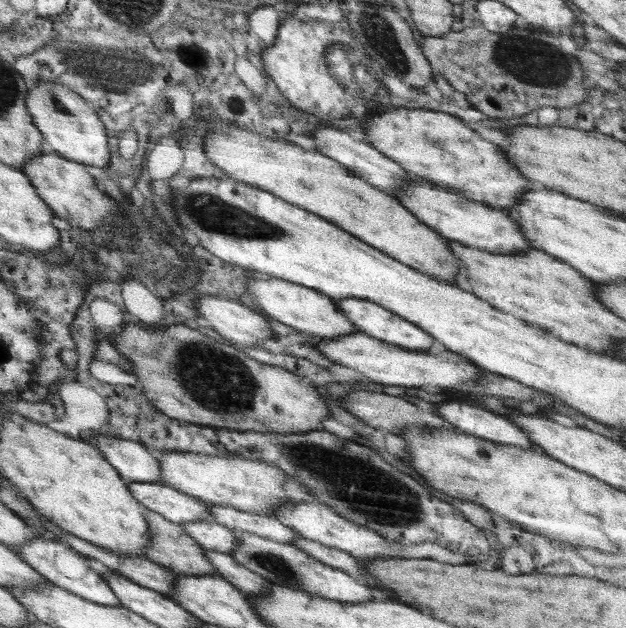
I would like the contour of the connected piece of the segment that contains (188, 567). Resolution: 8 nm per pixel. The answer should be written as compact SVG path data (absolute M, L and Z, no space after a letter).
M148 510L145 516L149 524L154 524L154 536L158 536L154 548L150 548L150 556L146 556L148 546L142 548L145 558L169 568L176 575L216 575L216 567L206 559L206 548L198 544L181 523L168 520L152 510Z

